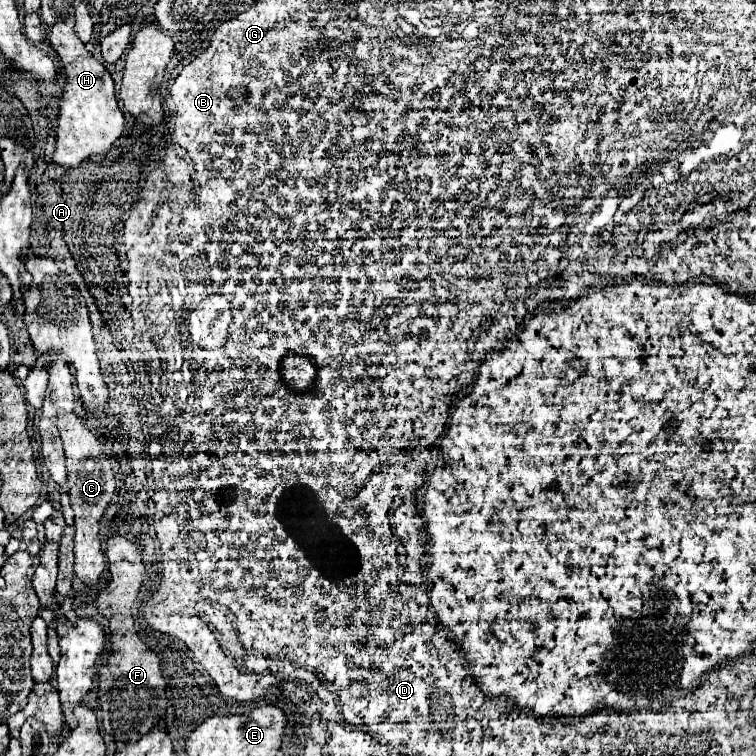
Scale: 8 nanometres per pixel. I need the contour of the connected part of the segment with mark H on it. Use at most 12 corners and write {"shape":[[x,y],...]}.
{"shape":[[50,28],[66,86],[54,162],[78,166],[124,130],[108,70],[74,34]]}

